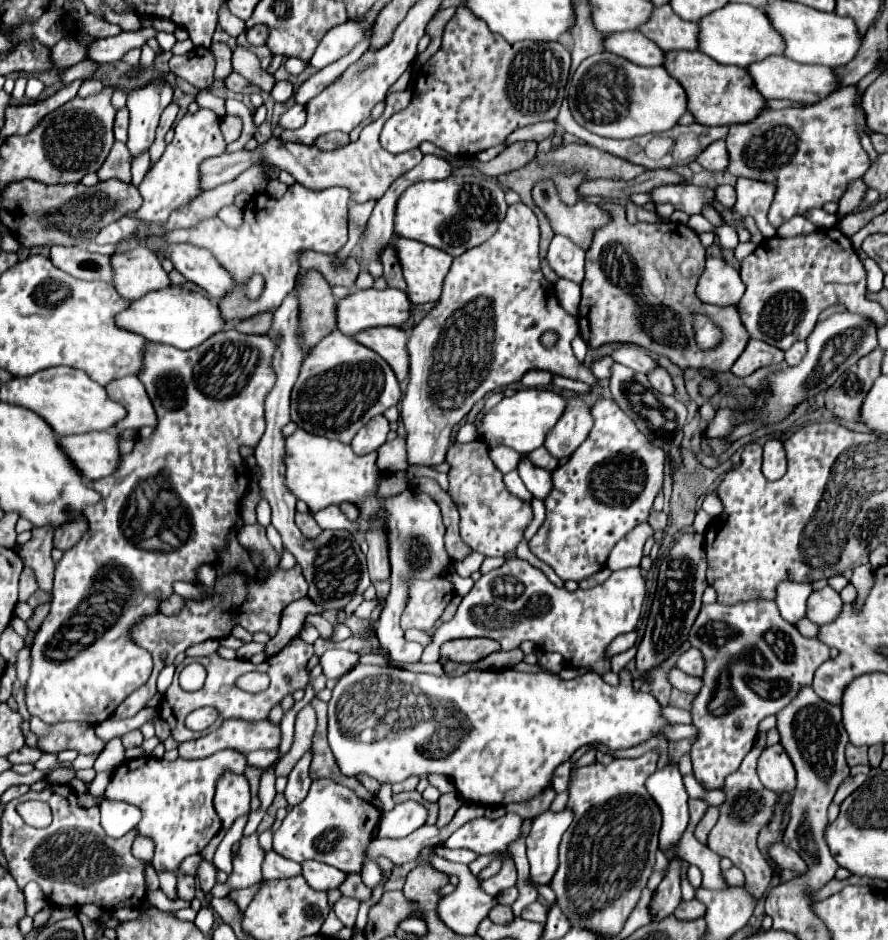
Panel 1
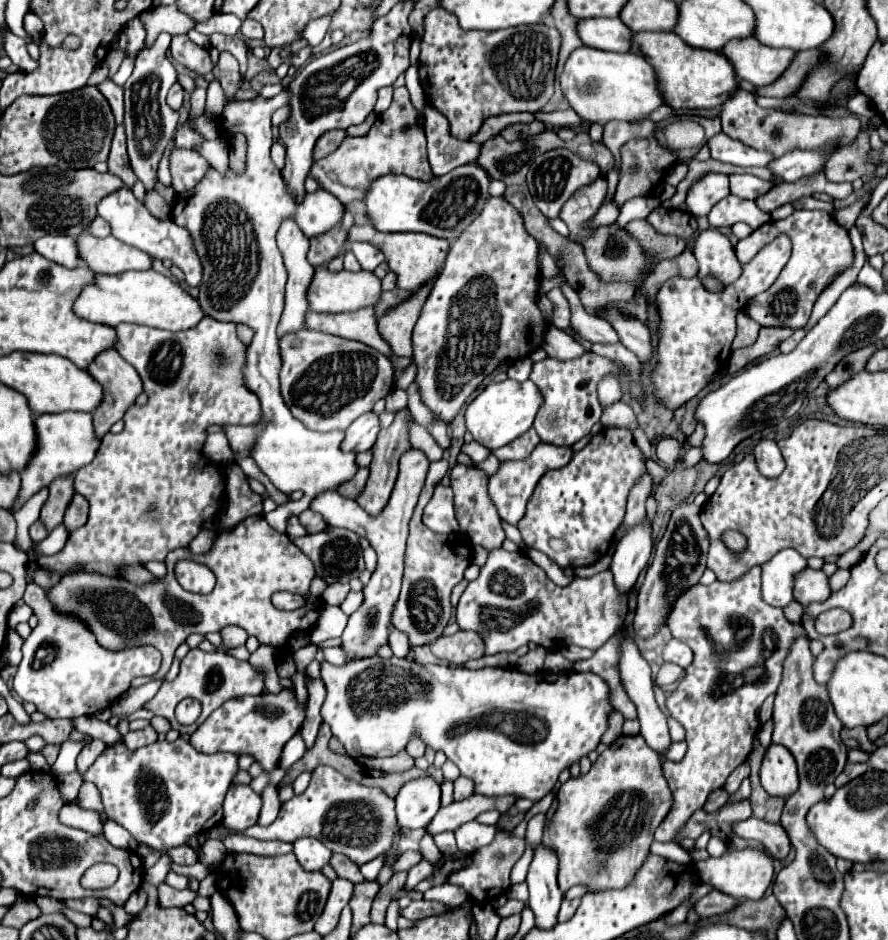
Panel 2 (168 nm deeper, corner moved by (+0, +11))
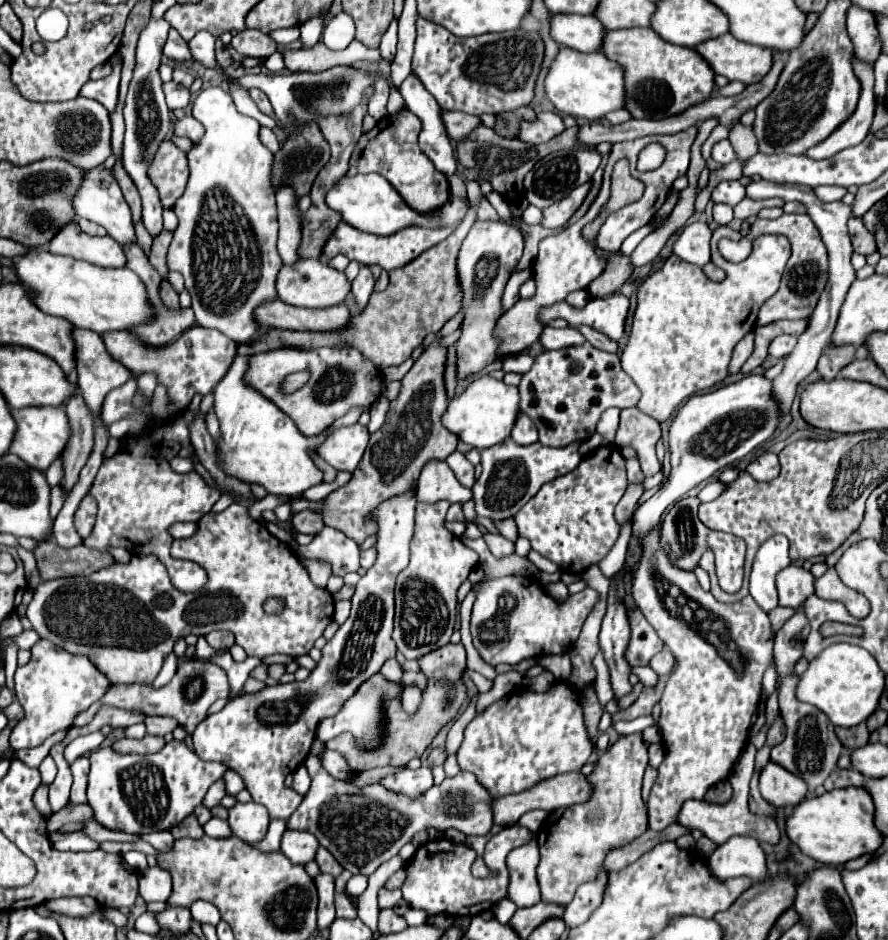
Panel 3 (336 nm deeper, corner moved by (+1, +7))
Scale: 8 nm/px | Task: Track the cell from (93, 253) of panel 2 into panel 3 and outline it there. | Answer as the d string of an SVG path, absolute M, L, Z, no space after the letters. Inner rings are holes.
M76 220L58 230L58 234L50 240L48 250L52 254L74 256L104 268L122 268L126 264L122 246L112 236L90 236L78 228Z

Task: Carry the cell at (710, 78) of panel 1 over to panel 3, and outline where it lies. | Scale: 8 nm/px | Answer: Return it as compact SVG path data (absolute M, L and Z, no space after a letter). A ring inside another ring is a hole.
M652 28L608 30L602 52L624 68L626 110L632 118L662 120L708 100L714 92L714 72L706 60L694 48L664 42Z

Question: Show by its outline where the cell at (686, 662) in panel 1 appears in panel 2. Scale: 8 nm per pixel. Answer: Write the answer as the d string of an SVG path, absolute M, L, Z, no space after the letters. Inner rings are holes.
M671 640L663 650L663 660L673 662L681 668L687 668L687 664L691 664L691 660L693 660L691 648L687 648L687 644L683 644L681 640Z

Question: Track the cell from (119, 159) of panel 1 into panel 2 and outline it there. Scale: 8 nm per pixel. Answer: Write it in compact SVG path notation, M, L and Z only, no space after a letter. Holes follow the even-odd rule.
M122 124L116 126L107 164L109 164L109 172L111 174L119 176L129 188L133 186L137 176L131 172L131 164L127 155L125 128Z

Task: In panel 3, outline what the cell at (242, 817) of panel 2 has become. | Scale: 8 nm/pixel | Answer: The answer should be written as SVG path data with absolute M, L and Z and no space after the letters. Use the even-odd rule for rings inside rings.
M238 802L230 810L230 818L228 818L232 834L244 840L246 844L258 844L258 840L266 836L268 822L270 822L270 816L266 808L262 808L262 804L256 804L256 802L248 802L248 804Z

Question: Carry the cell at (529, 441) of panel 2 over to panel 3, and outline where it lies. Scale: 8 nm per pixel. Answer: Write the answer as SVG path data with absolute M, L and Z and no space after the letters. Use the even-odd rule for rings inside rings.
M518 414L518 420L514 422L512 428L512 440L526 446L526 444L534 444L538 440L538 432L534 428L534 422L526 416L526 414Z

